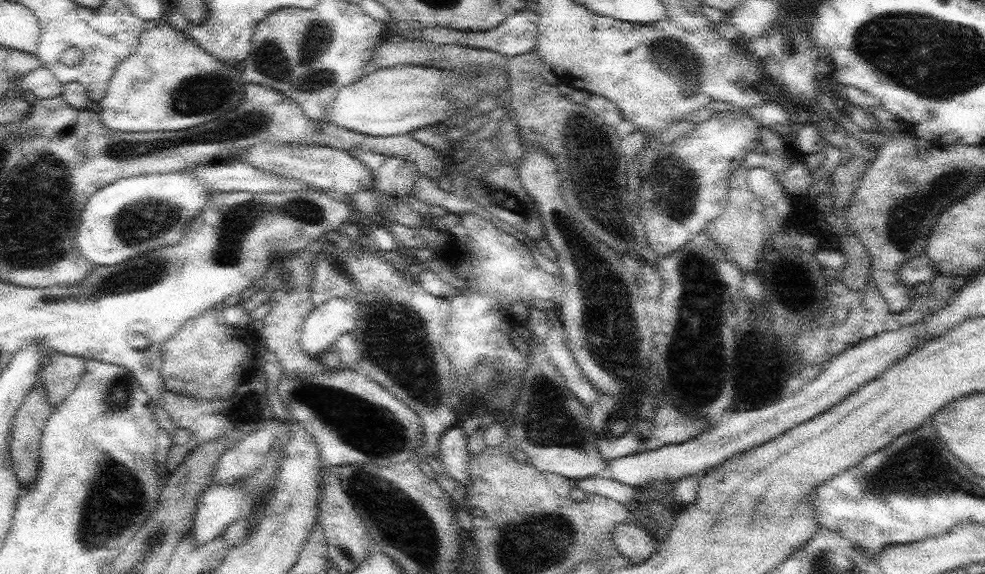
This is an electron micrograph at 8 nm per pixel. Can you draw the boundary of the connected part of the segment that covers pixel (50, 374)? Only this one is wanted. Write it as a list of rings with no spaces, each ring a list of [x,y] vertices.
[[[51,350],[51,354],[45,360],[45,366],[39,372],[39,380],[45,382],[47,398],[53,408],[61,406],[61,402],[77,388],[81,376],[85,374],[85,364],[89,360],[91,358],[85,356]]]

